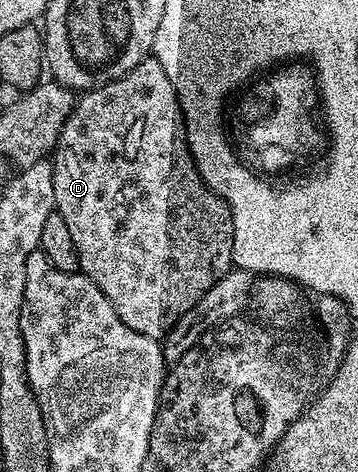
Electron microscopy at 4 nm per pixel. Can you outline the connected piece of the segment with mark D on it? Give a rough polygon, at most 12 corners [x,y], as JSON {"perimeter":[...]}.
{"perimeter":[[163,64],[76,99],[80,273],[161,340],[233,266]]}

